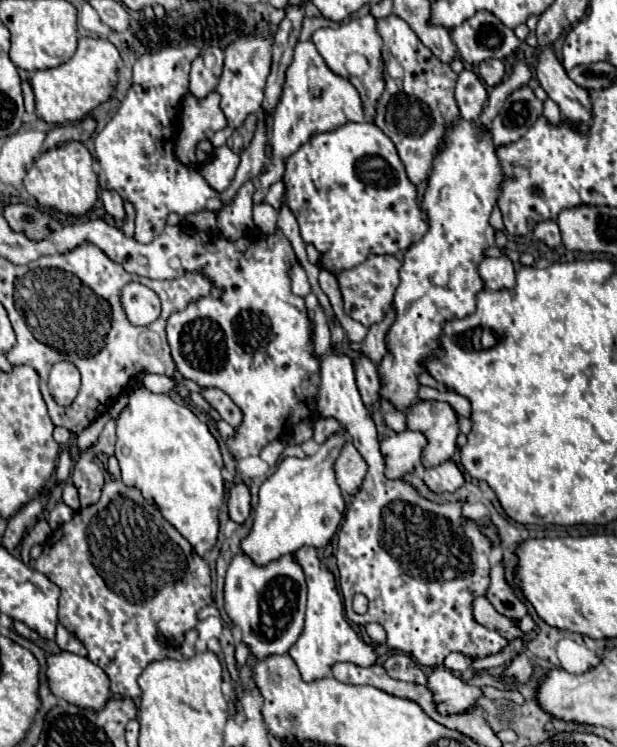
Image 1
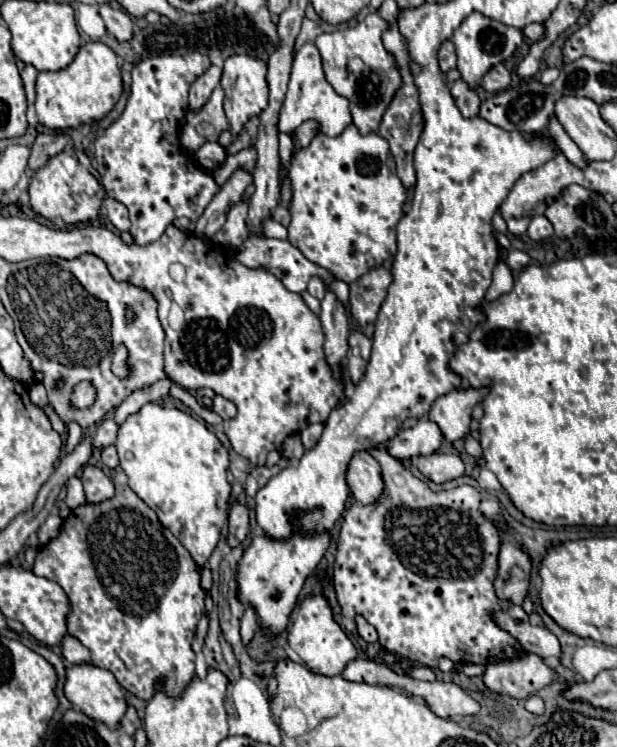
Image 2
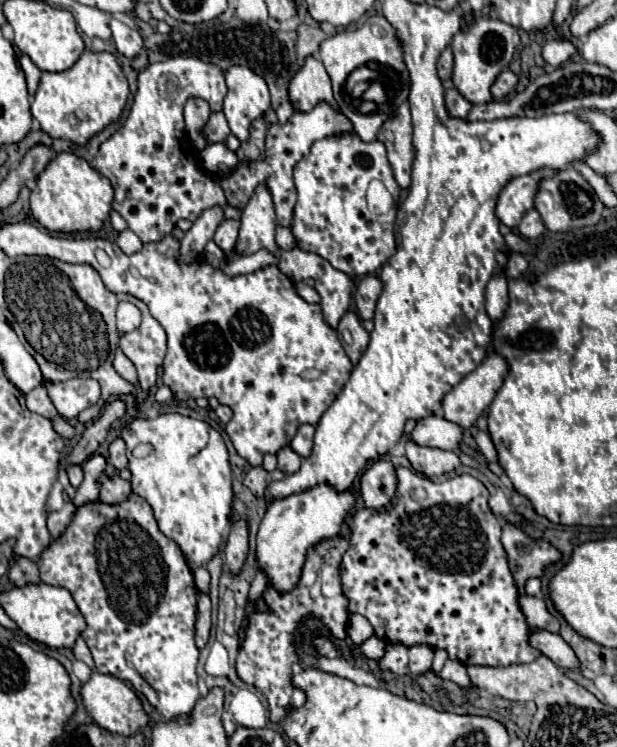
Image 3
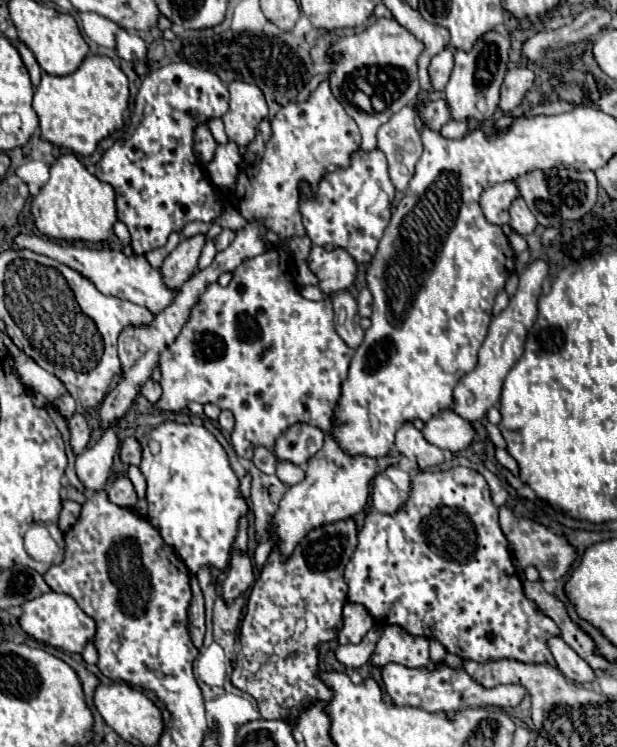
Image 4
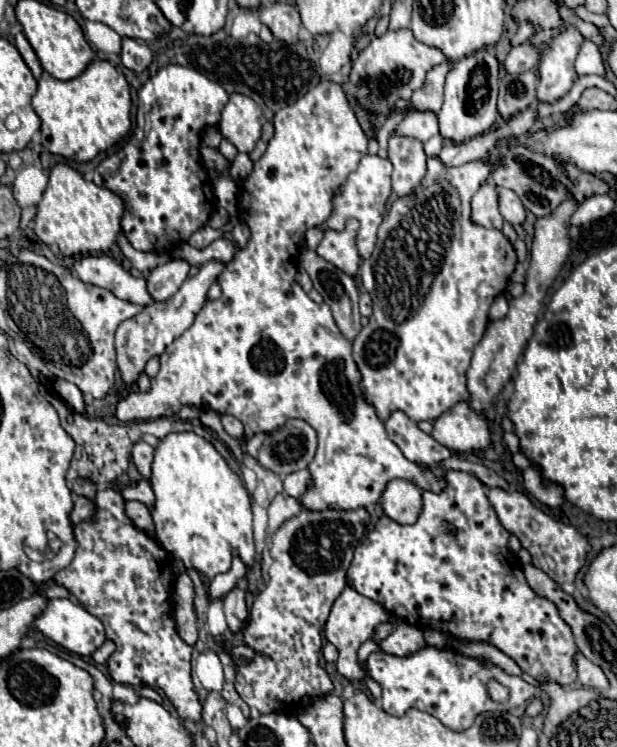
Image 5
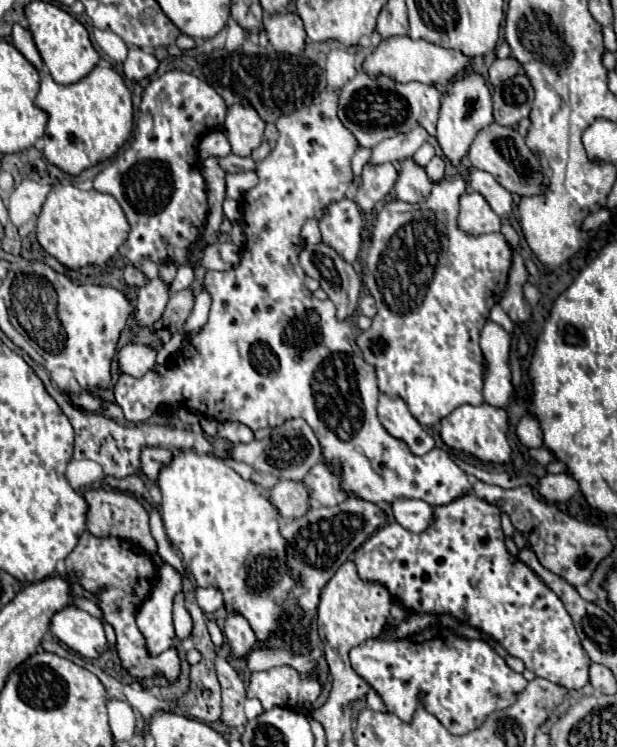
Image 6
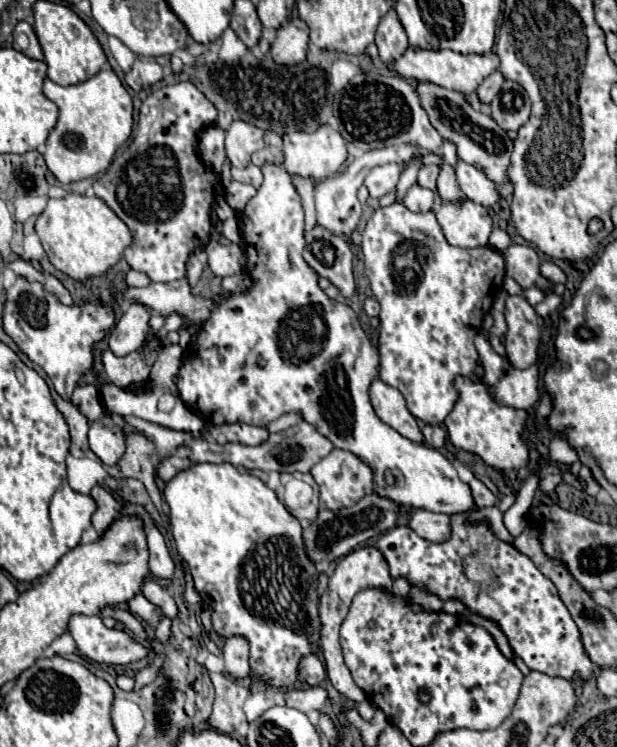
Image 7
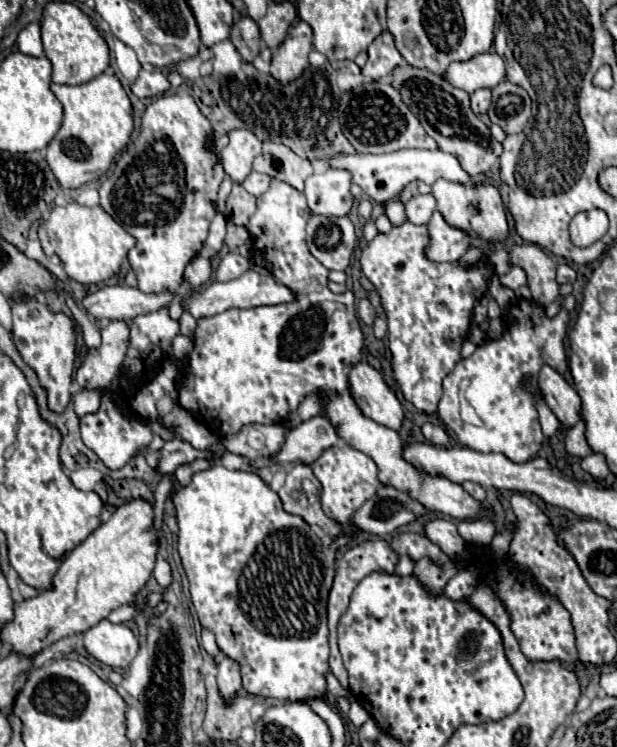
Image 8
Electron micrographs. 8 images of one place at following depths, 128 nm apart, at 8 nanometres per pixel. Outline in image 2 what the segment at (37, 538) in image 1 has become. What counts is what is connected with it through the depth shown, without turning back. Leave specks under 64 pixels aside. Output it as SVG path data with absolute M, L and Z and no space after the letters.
M52 512L52 514L46 518L46 522L38 528L38 534L36 534L38 546L44 546L44 544L48 544L52 538L56 538L60 526L62 526L62 518L58 516L58 512Z

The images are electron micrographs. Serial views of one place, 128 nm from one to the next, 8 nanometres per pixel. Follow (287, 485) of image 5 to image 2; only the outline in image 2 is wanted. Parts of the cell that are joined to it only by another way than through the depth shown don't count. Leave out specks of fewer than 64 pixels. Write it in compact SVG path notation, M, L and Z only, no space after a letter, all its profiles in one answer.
M292 434L282 444L282 456L286 458L300 458L304 454L304 446L300 444L300 436Z

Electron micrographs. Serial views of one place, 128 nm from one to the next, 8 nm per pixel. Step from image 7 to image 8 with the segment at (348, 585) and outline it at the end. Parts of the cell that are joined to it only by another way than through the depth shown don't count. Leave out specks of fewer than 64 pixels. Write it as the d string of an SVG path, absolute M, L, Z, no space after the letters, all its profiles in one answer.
M366 540L354 548L350 548L340 560L338 560L338 568L336 568L336 576L334 576L334 584L332 584L332 590L330 590L330 596L328 596L328 628L330 628L330 670L332 674L338 678L338 682L342 684L344 690L350 690L348 686L348 672L342 664L342 658L340 658L340 652L338 652L338 644L336 644L336 626L338 626L338 620L340 616L346 612L348 608L348 600L350 600L350 594L352 590L360 584L362 578L370 576L372 572L386 572L386 574L394 574L394 568L398 564L398 558L394 554L394 550L390 548L390 544L386 540Z

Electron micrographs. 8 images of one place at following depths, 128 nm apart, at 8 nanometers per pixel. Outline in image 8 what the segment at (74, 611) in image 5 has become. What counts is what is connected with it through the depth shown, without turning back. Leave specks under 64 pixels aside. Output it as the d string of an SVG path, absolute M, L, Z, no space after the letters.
M100 620L82 634L84 648L96 660L112 668L128 668L138 654L138 638L126 624Z

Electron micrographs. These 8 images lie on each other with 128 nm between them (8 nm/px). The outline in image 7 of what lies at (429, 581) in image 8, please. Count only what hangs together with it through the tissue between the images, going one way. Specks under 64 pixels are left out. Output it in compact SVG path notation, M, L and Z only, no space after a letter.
M410 588L410 604L422 606L426 612L440 612L442 610L442 600L438 596L432 596L428 592L422 592L418 588Z

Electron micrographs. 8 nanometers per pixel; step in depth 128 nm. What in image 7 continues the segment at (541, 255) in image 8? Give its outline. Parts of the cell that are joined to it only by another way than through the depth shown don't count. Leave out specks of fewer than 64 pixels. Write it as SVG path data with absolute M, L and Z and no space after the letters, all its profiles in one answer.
M512 244L504 252L504 262L506 262L506 276L512 276L522 286L522 290L536 286L545 294L549 294L550 281L538 270L540 258L534 252L534 248Z

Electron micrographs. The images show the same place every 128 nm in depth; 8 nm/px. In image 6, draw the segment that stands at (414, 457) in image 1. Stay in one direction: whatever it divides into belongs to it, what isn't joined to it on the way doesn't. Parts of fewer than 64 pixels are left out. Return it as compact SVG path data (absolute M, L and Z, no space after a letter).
M462 404L456 410L452 410L444 420L440 420L440 438L448 448L468 452L484 462L498 462L504 464L510 460L510 444L506 438L508 432L508 418L502 408L494 408L490 404L470 406Z

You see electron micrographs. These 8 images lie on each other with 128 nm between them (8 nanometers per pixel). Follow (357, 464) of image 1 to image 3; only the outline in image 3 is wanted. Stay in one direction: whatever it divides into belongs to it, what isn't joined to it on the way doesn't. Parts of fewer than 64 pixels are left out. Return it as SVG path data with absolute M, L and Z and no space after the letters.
M388 460L372 462L360 476L360 496L368 508L382 508L390 504L396 490L394 464Z

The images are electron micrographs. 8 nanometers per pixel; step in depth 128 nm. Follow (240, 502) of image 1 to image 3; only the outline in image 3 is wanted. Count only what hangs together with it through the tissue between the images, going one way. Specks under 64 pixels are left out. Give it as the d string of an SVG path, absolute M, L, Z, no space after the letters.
M240 518L232 524L228 540L226 540L226 548L224 548L226 566L232 572L240 572L246 560L246 554L248 554L248 524L244 518Z

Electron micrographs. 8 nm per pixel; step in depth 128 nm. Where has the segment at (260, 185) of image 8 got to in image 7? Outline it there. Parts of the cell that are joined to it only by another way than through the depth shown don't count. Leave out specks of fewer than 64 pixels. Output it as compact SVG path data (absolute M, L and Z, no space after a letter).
M252 162L246 168L232 168L232 178L246 182L246 184L252 184L254 188L258 188L262 184L262 172Z

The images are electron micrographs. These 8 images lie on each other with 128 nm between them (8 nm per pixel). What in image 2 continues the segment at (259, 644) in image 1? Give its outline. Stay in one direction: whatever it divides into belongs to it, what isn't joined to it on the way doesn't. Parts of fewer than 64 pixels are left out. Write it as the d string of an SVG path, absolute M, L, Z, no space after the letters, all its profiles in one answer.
M294 534L290 540L270 540L266 536L256 536L242 554L242 558L238 560L236 582L240 602L254 608L258 624L272 638L278 638L282 632L286 632L290 624L290 614L296 608L304 580L322 560L328 542L330 534L316 534L316 536Z

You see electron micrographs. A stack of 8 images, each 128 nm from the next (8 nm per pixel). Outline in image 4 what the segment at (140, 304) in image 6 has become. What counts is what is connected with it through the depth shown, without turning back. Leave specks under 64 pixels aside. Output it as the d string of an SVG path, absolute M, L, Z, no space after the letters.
M196 234L196 236L182 240L176 246L176 250L166 256L160 270L162 270L164 282L170 288L180 288L190 278L190 274L198 266L198 258L200 258L202 248L204 248L204 234Z

